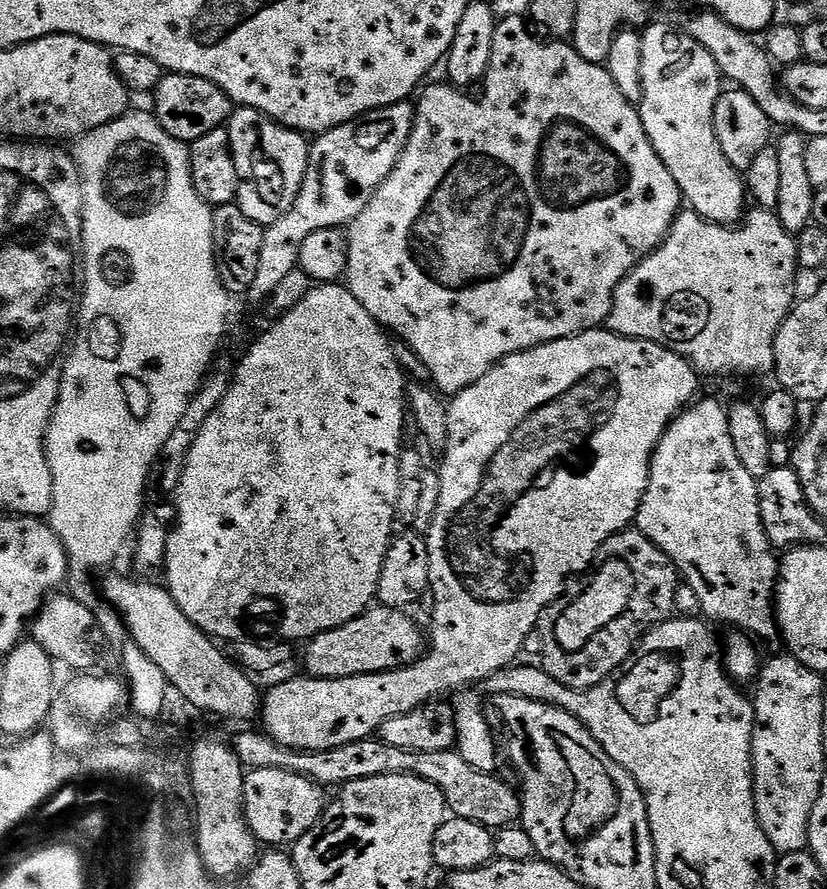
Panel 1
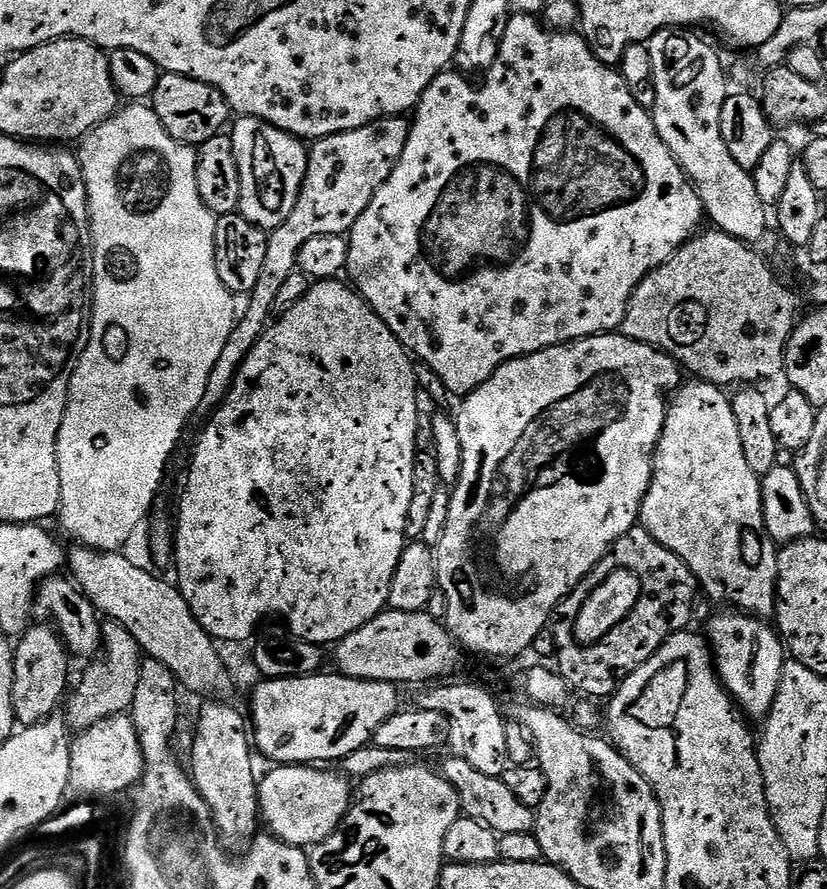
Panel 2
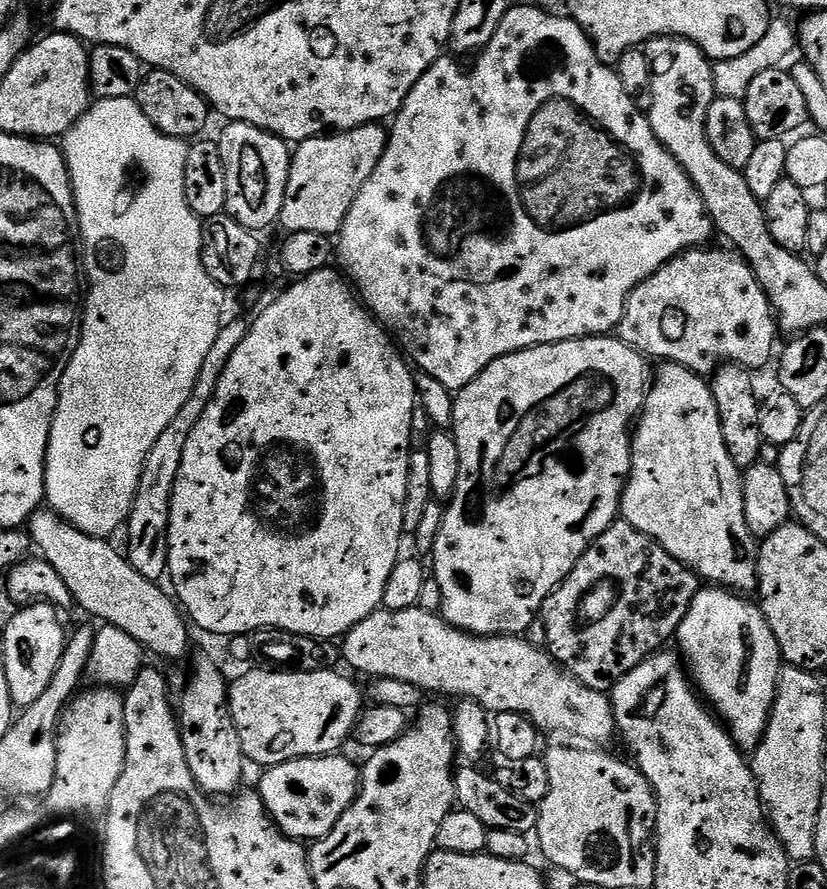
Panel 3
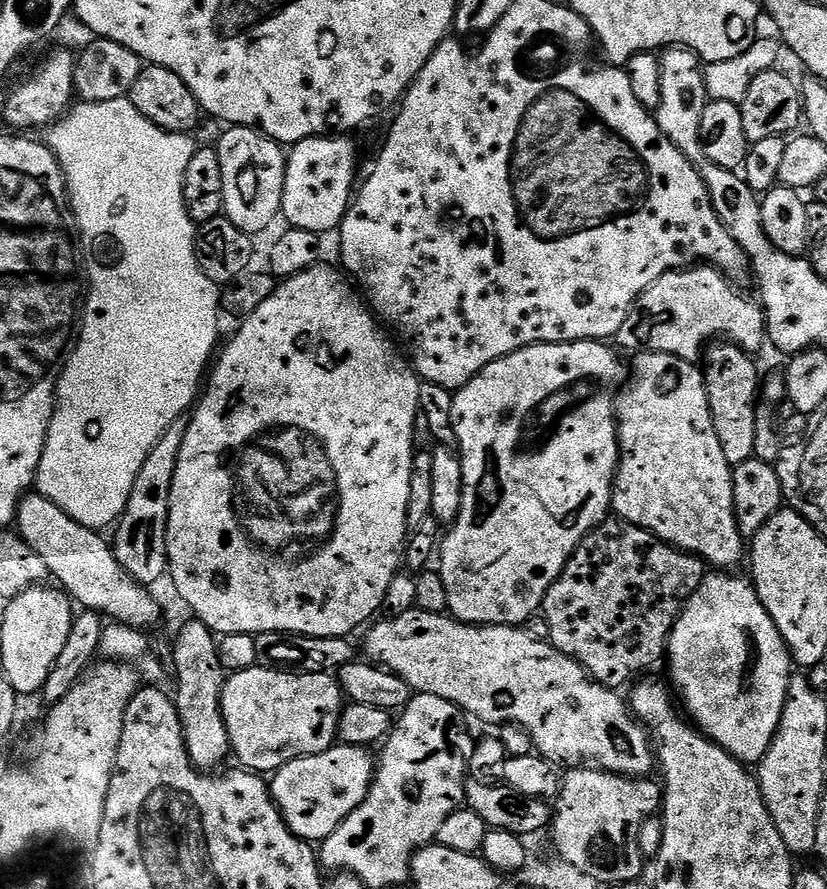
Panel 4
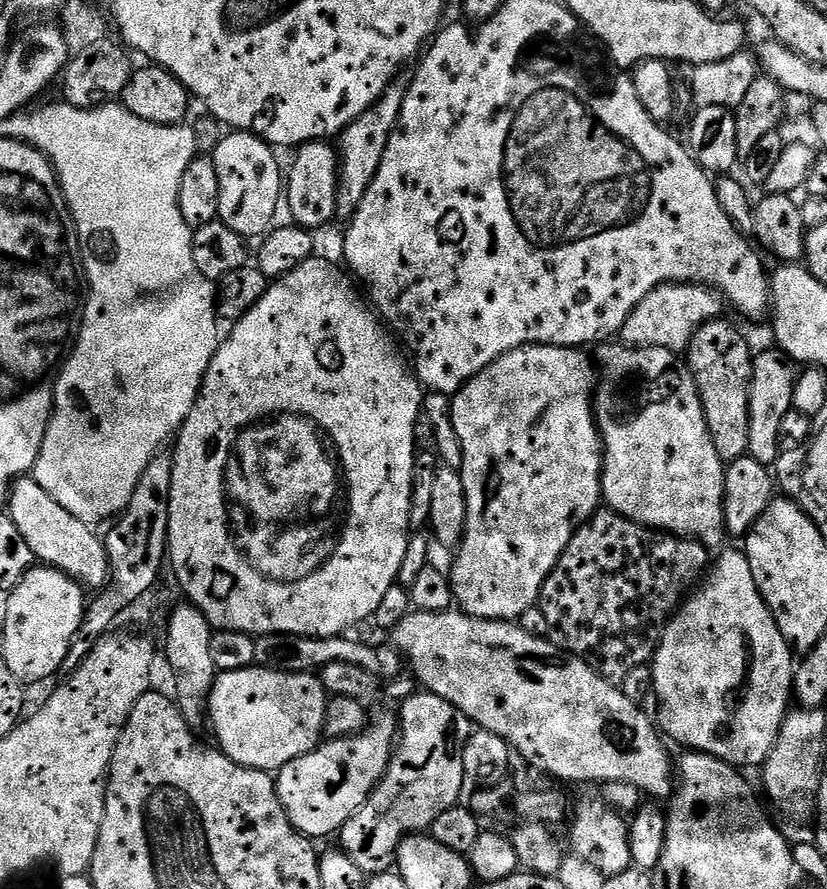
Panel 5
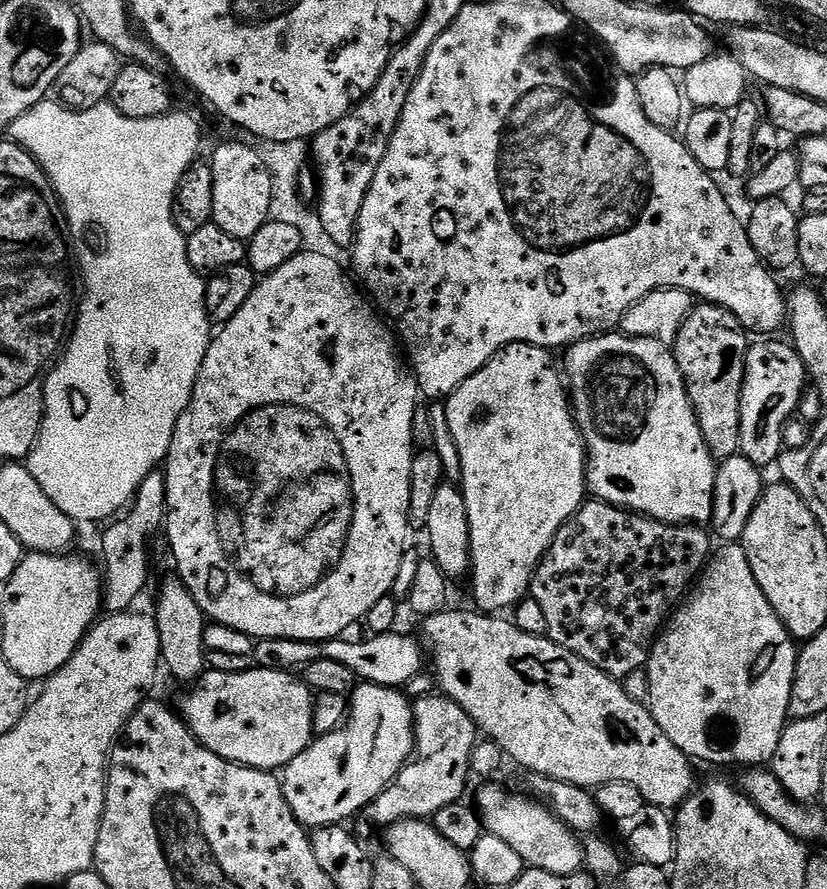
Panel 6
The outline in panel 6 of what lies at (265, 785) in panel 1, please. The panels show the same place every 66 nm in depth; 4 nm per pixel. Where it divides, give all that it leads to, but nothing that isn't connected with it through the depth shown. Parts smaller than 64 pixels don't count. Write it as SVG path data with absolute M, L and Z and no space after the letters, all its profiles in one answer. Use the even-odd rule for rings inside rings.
M357 683L350 694L348 715L340 727L332 732L317 735L308 749L282 769L282 783L286 802L295 814L296 821L305 829L324 828L327 824L344 824L355 812L363 813L392 784L402 766L412 756L416 746L416 723L412 717L411 699L407 700L399 687Z

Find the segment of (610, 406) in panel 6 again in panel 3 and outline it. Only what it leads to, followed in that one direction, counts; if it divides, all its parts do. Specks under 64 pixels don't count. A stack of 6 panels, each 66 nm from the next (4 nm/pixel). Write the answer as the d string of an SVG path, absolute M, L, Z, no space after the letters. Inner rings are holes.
M667 362L655 369L654 379L651 381L648 397L644 399L644 411L640 413L634 424L632 437L632 473L628 475L624 486L624 495L620 498L620 516L623 523L634 526L642 534L654 538L671 554L675 560L682 562L691 572L696 573L701 581L712 586L727 588L737 594L752 594L757 591L760 575L758 574L758 562L760 561L760 544L758 538L746 526L746 510L744 509L744 477L742 470L730 458L730 450L726 450L726 438L722 438L722 422L718 414L718 406L714 402L712 385L699 372L692 372L681 364L669 364Z

